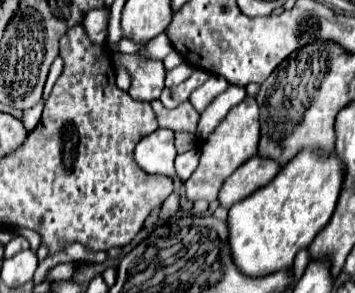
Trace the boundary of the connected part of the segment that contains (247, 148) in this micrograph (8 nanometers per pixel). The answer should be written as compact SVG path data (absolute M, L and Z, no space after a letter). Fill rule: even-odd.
M245 97L239 105L231 107L225 119L215 127L215 131L199 145L201 159L199 167L193 171L193 175L185 181L185 197L189 201L205 199L215 201L217 193L223 185L223 181L245 161L257 155L257 143L259 143L259 107L255 103L255 97Z

